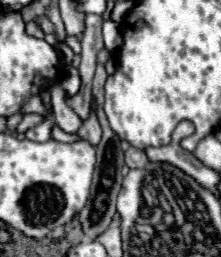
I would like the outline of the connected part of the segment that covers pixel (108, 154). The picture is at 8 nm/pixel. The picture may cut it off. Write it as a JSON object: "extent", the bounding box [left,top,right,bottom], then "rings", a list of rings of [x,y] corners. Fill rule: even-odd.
{"extent":[78,64,124,240],"rings":[[[104,64],[96,66],[96,74],[94,74],[94,84],[92,84],[92,96],[94,96],[94,104],[96,104],[96,116],[98,122],[102,126],[102,140],[96,146],[96,170],[94,170],[94,180],[92,180],[92,192],[90,198],[86,202],[86,206],[82,208],[82,212],[78,214],[78,222],[82,226],[84,238],[86,240],[96,240],[100,234],[104,234],[108,230],[108,224],[112,224],[112,216],[116,214],[116,196],[120,192],[120,184],[122,184],[122,166],[124,166],[124,154],[120,148],[120,140],[118,136],[112,132],[108,118],[104,116],[104,82],[106,82],[106,70]]]}

